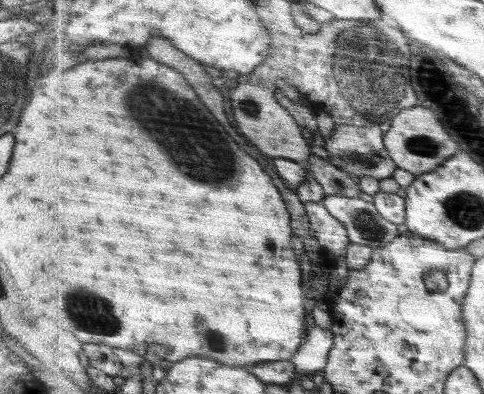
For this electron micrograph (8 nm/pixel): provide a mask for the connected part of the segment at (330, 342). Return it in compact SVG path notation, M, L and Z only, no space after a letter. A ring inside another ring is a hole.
M312 327L308 331L308 337L304 339L302 347L291 360L296 364L298 373L312 377L318 371L325 370L330 362L335 340L333 329Z

